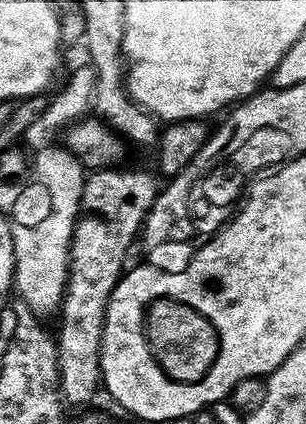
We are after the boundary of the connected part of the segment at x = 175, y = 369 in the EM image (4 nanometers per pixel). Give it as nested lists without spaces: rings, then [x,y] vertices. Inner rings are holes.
[[[154,295],[144,303],[140,312],[140,328],[145,347],[162,365],[169,382],[181,386],[196,386],[211,374],[222,350],[221,337],[217,335],[216,323],[211,317],[204,317],[200,308],[188,303],[180,295]]]

